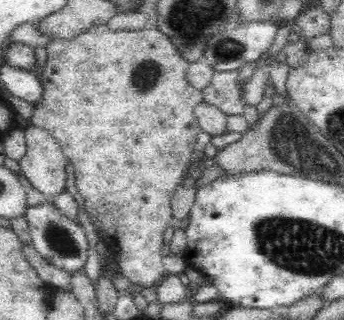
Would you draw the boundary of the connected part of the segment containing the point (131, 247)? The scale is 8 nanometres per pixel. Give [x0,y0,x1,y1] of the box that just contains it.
[29,23,203,288]

